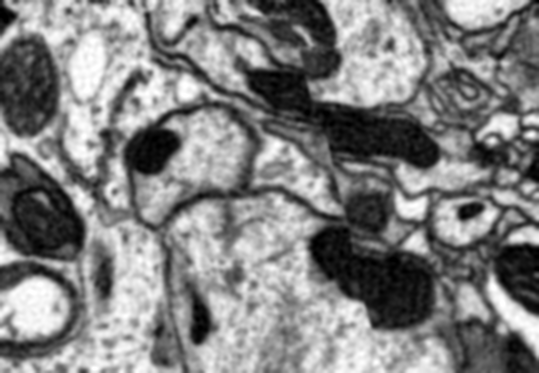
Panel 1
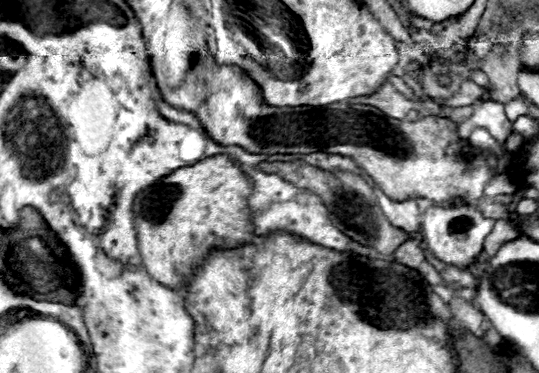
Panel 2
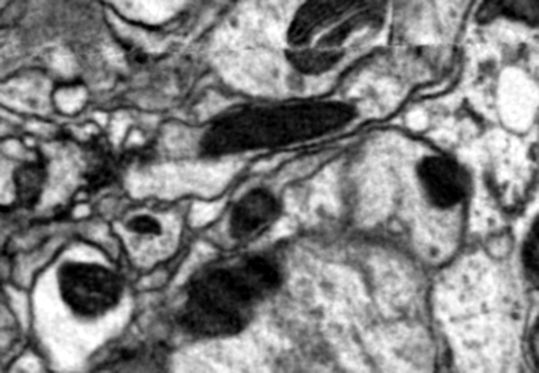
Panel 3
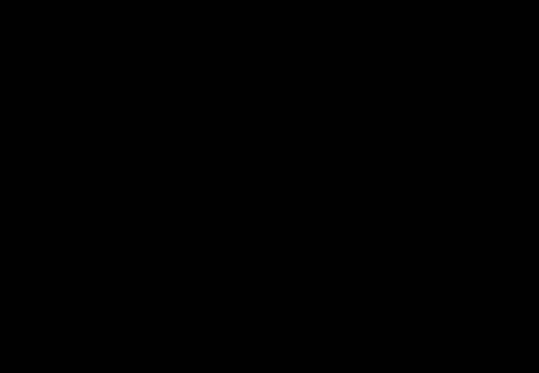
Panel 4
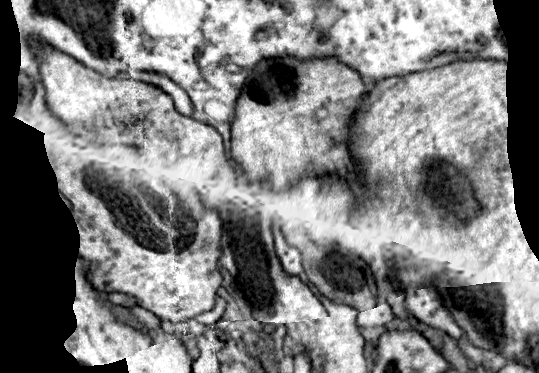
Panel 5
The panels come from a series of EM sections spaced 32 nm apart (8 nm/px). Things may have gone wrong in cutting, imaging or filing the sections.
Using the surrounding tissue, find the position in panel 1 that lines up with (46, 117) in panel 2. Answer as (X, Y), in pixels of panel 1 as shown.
(40, 64)

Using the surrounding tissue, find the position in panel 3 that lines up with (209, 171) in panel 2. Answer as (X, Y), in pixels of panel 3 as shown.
(396, 146)

